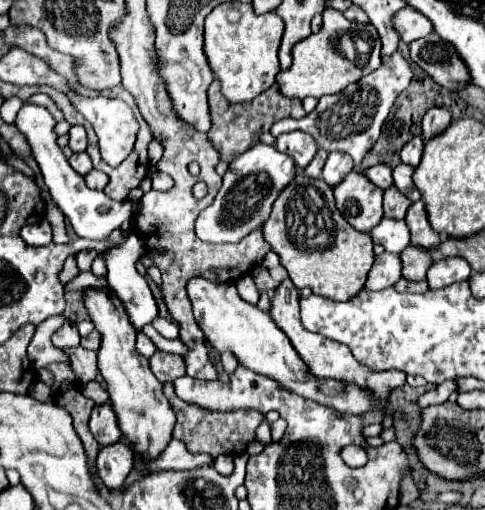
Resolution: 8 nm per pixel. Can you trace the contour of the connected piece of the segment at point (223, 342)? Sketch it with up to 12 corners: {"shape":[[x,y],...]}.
{"shape":[[187,281],[209,345],[305,399],[359,415],[369,391],[315,379],[233,283]]}

